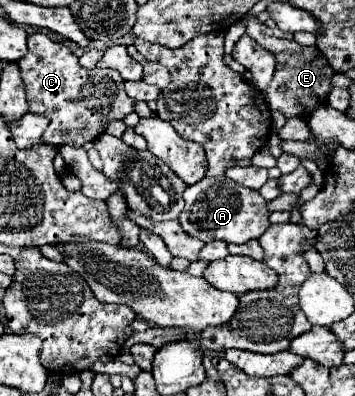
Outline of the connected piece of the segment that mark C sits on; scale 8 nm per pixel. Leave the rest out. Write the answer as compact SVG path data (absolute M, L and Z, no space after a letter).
M44 33L28 37L28 53L18 61L18 65L26 85L30 111L40 113L50 121L42 135L42 141L50 145L80 147L104 133L110 121L124 119L134 111L134 99L126 95L120 73L102 67L84 69L66 45L52 41Z

